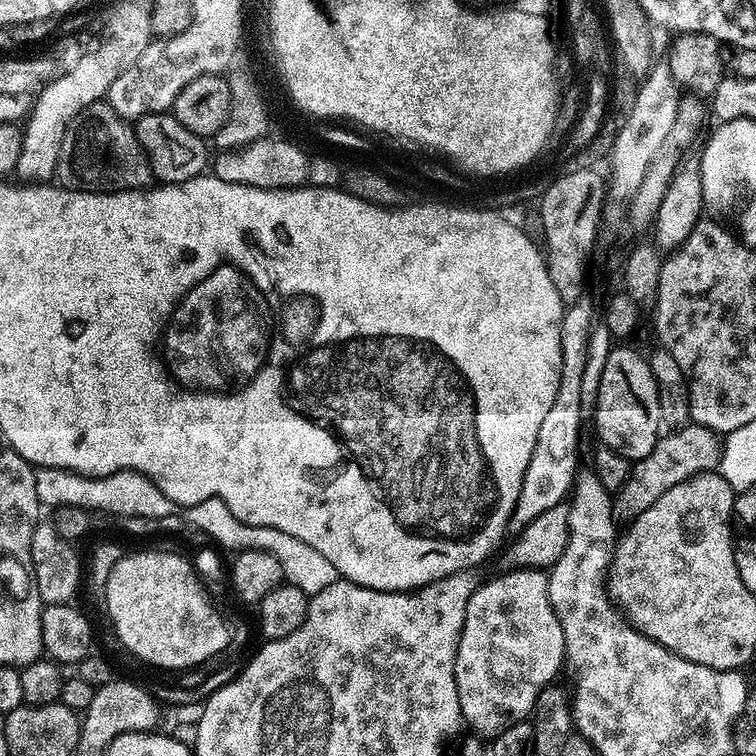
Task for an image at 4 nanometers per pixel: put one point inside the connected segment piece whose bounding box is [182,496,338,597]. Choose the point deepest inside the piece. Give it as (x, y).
(302, 566)

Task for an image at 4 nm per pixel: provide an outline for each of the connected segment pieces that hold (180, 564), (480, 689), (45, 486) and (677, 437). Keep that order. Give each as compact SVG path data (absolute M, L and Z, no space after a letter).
M132 552L124 554L109 572L105 584L104 604L108 616L116 627L116 636L137 656L148 664L157 664L160 670L195 669L203 660L216 656L228 647L230 628L224 625L218 609L208 597L205 581L197 575L193 561L176 552Z
M522 568L519 572L506 572L496 575L494 580L481 583L474 590L472 597L468 599L466 606L466 618L460 631L460 641L458 642L458 654L454 662L454 682L458 686L458 706L460 707L460 718L465 725L468 724L473 733L480 738L491 738L502 734L502 730L510 730L510 726L523 724L533 715L536 707L538 694L542 694L544 688L553 683L552 680L565 667L564 663L564 631L550 606L548 597L548 578L543 571L534 568Z
M36 468L36 489L41 505L45 509L55 510L64 506L82 507L89 513L110 515L132 515L136 518L164 518L166 515L174 515L178 512L178 506L154 482L149 476L143 476L141 472L115 472L109 476L80 476L77 472L68 472L64 468Z
M691 422L683 428L677 428L661 435L654 450L650 454L641 456L631 465L631 472L620 490L614 496L614 512L617 517L631 518L642 514L646 506L654 506L670 486L678 486L690 476L697 476L699 472L711 472L720 467L722 440L717 433L706 426Z

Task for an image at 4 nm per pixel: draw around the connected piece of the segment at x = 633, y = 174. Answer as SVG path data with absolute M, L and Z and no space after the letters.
M656 62L652 71L643 77L637 94L637 102L616 135L614 145L610 148L612 168L615 176L629 186L640 182L645 170L652 163L653 157L661 153L664 142L668 142L676 126L676 111L682 99L681 85L676 83L667 62Z

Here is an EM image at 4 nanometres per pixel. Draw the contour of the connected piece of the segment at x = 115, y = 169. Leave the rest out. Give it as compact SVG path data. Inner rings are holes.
M107 102L86 106L70 122L62 138L55 179L73 190L123 192L153 183L152 167L136 137L135 127L123 120Z

